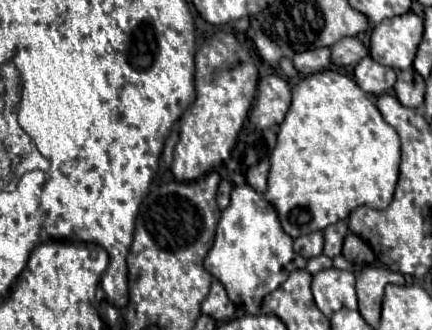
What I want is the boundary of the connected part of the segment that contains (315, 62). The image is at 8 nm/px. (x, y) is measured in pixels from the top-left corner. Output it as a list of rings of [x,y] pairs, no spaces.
[[[314,49],[314,51],[302,51],[294,55],[294,67],[300,75],[312,75],[314,71],[324,71],[330,67],[330,49]]]

